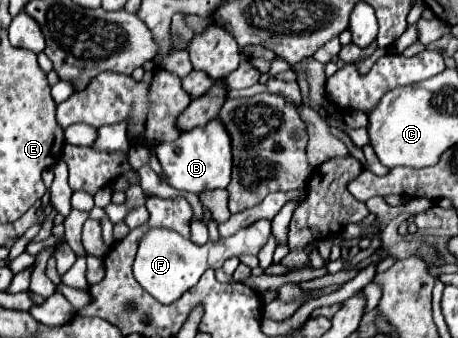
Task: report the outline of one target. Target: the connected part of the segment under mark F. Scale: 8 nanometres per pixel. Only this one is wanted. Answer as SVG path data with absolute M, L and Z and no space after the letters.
M261 219L261 221L237 231L231 237L219 237L217 241L207 241L205 245L195 245L189 239L177 235L175 231L153 229L139 243L133 273L135 273L135 279L139 281L139 285L149 295L153 295L159 303L169 305L169 303L177 301L187 289L191 289L209 267L217 269L229 257L257 255L261 251L261 247L267 243L269 233L271 233L271 221Z

